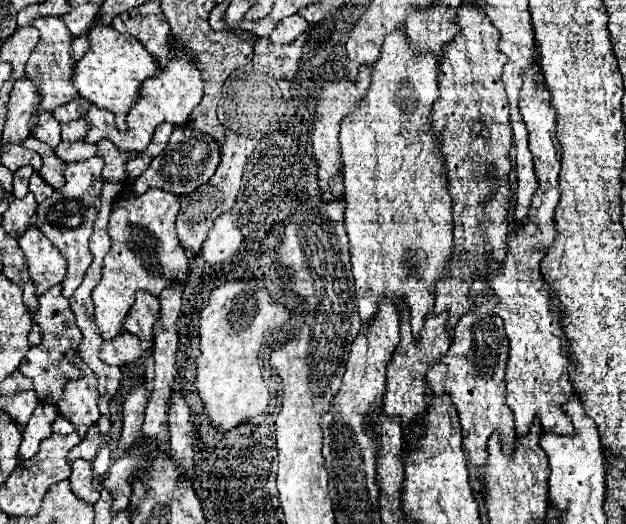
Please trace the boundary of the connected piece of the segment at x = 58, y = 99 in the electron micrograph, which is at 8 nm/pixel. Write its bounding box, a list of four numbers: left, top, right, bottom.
[26,16,80,126]

